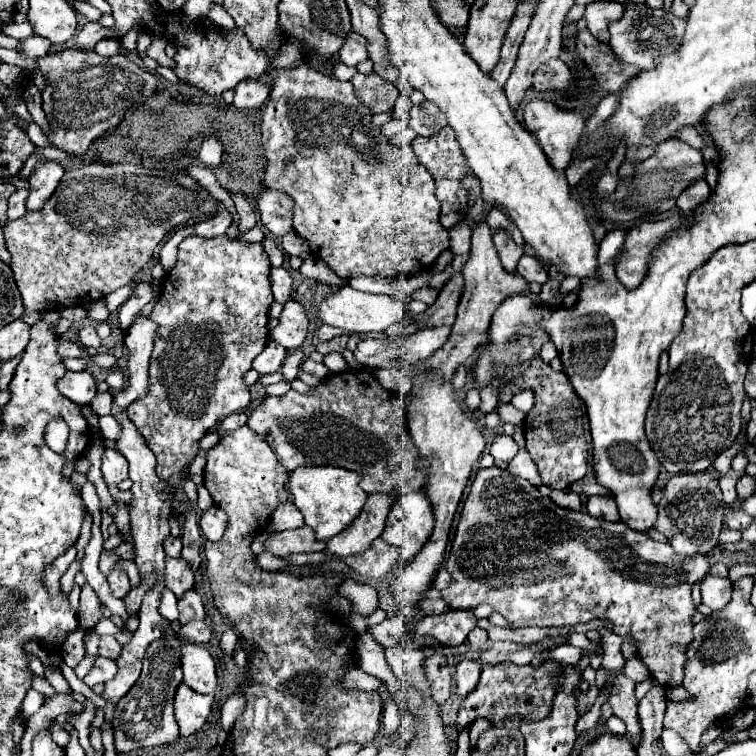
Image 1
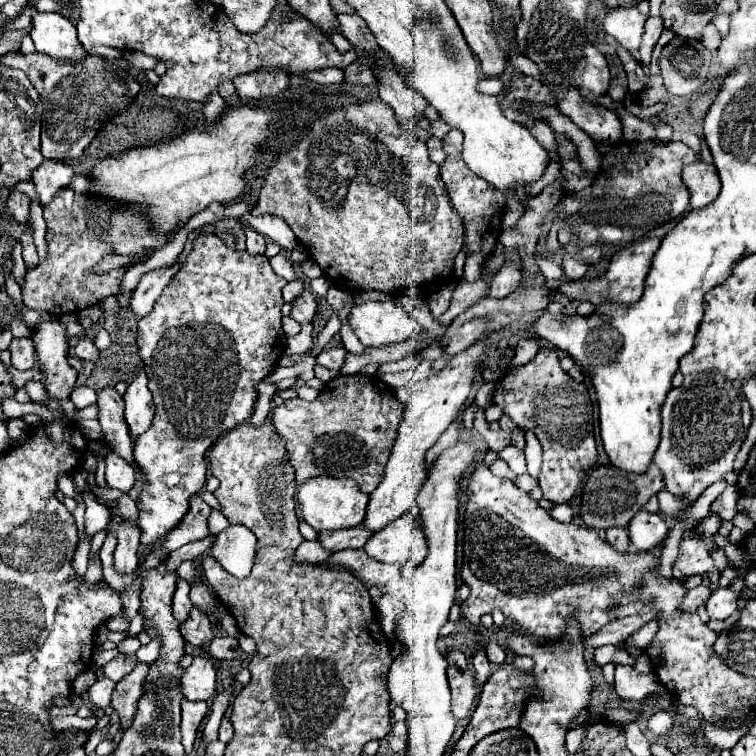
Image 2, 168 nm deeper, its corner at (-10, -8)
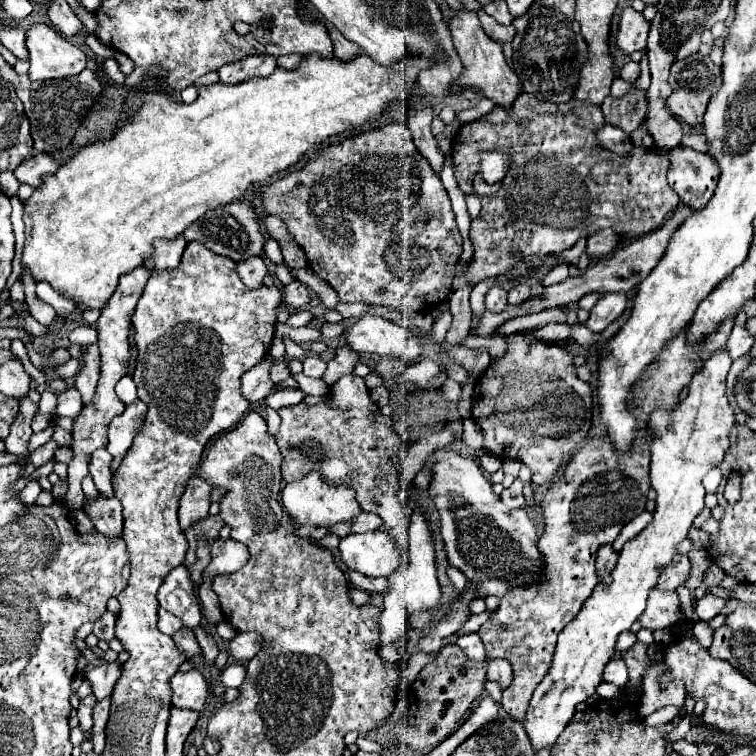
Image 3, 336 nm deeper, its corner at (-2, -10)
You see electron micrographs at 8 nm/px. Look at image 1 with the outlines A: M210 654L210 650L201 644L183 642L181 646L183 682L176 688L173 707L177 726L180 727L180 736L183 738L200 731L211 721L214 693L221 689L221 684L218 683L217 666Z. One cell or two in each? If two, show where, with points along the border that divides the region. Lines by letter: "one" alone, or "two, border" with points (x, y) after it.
A: two, border (182, 682), (195, 692), (213, 694)

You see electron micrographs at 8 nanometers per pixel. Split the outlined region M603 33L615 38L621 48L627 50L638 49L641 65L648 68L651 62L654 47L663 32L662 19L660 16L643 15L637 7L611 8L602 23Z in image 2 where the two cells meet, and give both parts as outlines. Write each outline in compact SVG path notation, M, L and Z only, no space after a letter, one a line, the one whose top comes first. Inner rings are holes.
M636 6L611 8L603 19L603 33L615 38L621 48L639 50L647 18Z
M649 16L645 25L645 32L639 46L641 65L648 68L651 62L654 47L663 32L662 19L660 16Z

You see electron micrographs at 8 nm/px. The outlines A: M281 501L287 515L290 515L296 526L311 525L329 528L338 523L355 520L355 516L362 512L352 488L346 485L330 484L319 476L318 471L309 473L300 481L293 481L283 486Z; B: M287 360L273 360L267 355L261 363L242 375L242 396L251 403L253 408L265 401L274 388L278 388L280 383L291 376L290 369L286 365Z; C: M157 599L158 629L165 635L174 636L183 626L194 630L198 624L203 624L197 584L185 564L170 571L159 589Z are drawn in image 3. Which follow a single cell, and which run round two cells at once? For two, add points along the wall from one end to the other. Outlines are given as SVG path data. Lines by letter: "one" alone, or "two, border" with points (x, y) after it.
A: one
B: two, border (273, 360), (269, 373), (275, 387)
C: two, border (159, 607), (161, 606), (171, 614), (174, 614), (183, 625)

